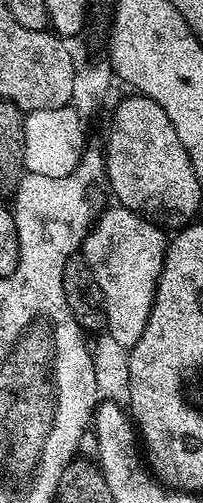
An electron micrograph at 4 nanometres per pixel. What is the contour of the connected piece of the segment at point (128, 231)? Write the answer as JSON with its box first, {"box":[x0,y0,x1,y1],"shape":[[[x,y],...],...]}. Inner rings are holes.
{"box":[80,207,168,350],"shape":[[[121,207],[110,208],[103,208],[99,213],[82,242],[80,253],[96,275],[100,291],[104,291],[105,332],[122,343],[126,350],[131,350],[140,335],[144,335],[144,327],[148,327],[148,315],[152,311],[162,260],[166,258],[168,237],[161,233],[163,230],[153,220],[142,214]]]}

